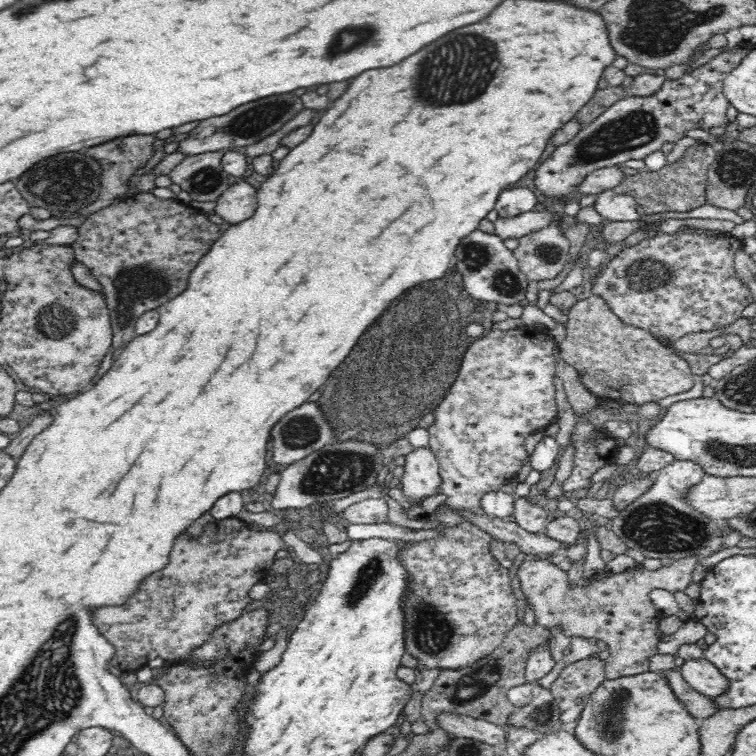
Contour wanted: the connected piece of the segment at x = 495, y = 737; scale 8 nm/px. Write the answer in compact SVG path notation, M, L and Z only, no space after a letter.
M441 712L436 722L446 732L452 733L456 740L474 740L488 745L505 744L505 727L472 716Z

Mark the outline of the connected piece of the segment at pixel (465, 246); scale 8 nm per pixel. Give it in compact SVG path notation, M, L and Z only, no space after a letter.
M476 228L468 238L464 238L456 250L458 272L464 278L466 292L472 298L484 302L496 302L500 307L518 304L526 298L529 280L520 270L517 258L496 234L486 234Z

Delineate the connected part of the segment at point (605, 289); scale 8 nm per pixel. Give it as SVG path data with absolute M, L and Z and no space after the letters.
M659 230L653 238L620 250L615 260L611 259L591 279L591 291L601 296L624 324L651 332L658 338L675 341L690 333L716 330L736 322L744 308L754 302L747 284L735 274L734 256L738 250L743 250L742 242L730 234L707 236L684 230L666 234Z

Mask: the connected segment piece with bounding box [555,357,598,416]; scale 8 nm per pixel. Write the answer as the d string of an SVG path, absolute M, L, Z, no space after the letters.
M562 357L557 360L555 375L563 380L564 391L576 416L586 415L587 412L594 411L598 407L597 397L584 388L584 385L579 381L578 371L566 363Z

